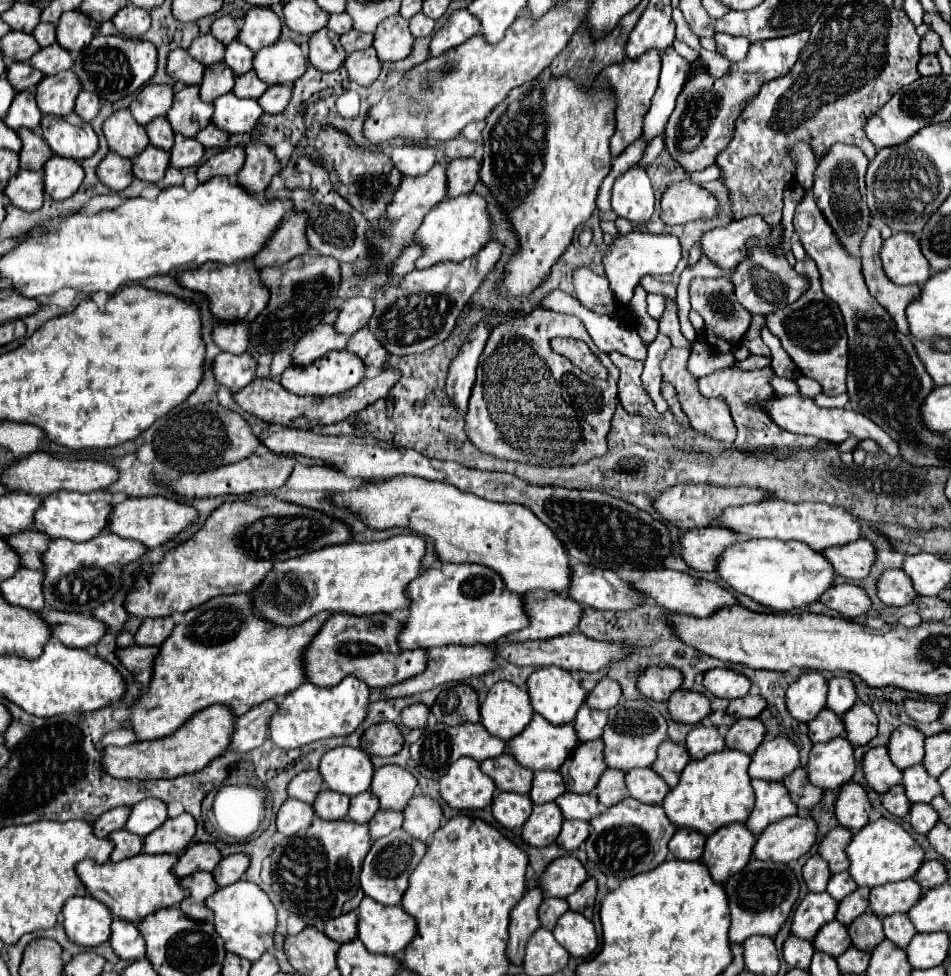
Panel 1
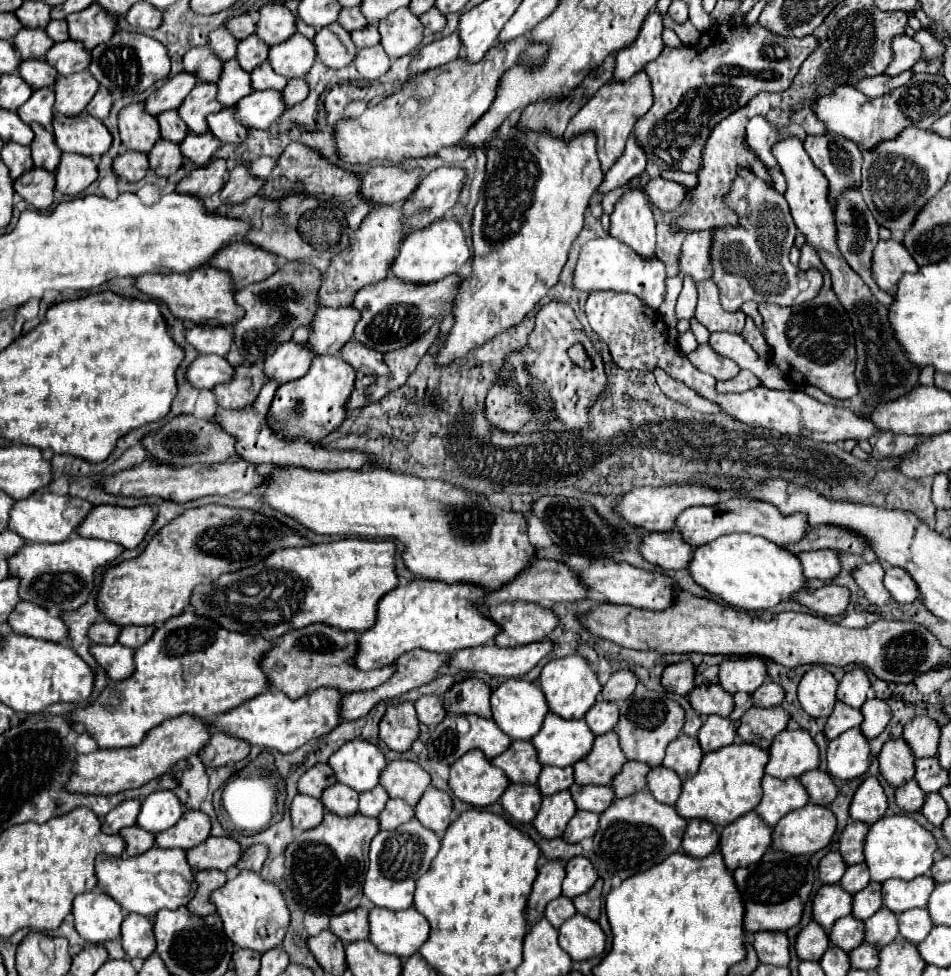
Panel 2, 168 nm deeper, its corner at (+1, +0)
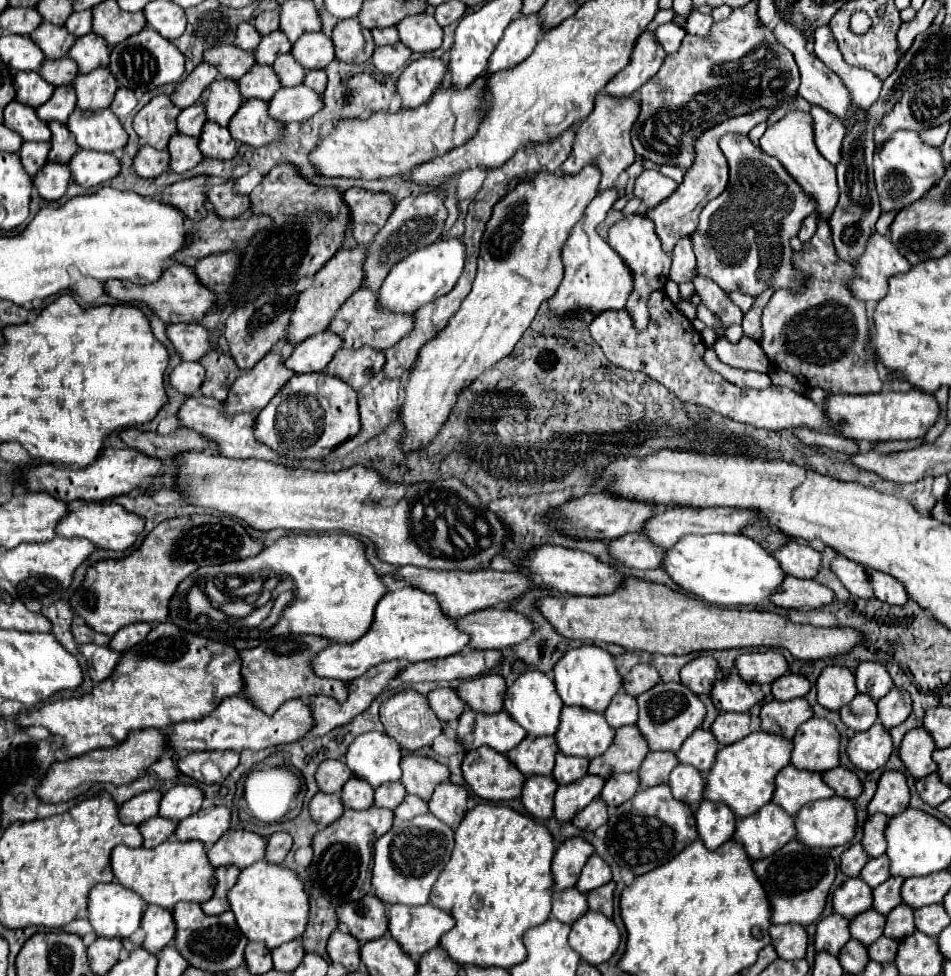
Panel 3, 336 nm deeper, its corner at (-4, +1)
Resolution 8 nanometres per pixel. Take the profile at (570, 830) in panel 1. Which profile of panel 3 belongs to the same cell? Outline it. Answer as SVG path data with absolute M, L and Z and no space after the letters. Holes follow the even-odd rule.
M595 799L583 811L579 811L571 823L581 831L595 831L607 823L607 805L601 803L601 799Z

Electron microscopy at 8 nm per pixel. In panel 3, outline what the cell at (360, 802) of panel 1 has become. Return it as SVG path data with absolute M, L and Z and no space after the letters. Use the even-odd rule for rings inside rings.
M399 781L395 783L385 783L381 787L375 789L373 793L373 805L375 807L383 807L383 809L393 809L401 803L401 799L405 797L405 787L401 787Z

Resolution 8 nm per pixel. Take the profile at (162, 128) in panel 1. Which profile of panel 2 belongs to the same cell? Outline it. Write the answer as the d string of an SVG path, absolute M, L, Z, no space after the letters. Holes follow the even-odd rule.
M178 110L162 112L162 114L158 116L158 122L160 122L160 132L162 132L162 138L164 138L164 140L180 142L180 140L184 140L184 136L188 134L188 126L186 126L184 120L178 116Z

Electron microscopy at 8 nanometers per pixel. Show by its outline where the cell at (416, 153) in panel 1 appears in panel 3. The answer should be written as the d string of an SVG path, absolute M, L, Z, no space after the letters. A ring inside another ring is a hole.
M351 187L345 191L343 199L349 205L353 215L353 223L343 243L345 249L361 245L361 243L371 243L395 207L393 195L387 191L375 193L369 189Z

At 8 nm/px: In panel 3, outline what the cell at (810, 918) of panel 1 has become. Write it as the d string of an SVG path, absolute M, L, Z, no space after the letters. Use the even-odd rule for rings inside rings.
M859 877L847 879L833 891L833 911L845 919L853 919L855 915L869 909L873 903L871 887L865 885Z

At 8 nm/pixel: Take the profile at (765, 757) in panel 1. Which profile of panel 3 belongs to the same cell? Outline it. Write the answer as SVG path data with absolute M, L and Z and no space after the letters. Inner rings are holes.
M811 717L805 721L795 737L791 751L791 765L823 773L839 765L839 733L827 719Z

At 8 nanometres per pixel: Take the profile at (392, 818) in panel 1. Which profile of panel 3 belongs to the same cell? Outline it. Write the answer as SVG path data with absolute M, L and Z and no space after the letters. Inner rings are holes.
M405 795L405 799L393 809L393 813L395 813L395 819L409 821L409 819L413 819L417 815L427 813L427 803L417 795Z

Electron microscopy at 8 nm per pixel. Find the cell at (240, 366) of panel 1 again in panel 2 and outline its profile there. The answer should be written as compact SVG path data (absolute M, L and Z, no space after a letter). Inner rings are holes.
M200 354L196 356L196 360L186 368L186 380L202 390L202 388L214 388L216 384L224 384L228 380L232 380L234 368L216 354Z

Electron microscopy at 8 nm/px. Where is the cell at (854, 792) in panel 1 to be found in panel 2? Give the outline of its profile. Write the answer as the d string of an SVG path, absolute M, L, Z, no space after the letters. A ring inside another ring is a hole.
M866 778L854 794L850 816L852 820L874 824L886 814L886 808L888 808L888 798L878 778Z

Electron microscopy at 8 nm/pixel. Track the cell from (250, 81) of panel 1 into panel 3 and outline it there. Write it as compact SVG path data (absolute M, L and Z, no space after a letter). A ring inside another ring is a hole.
M287 53L287 55L279 55L271 67L273 67L273 71L277 73L279 83L281 83L283 87L293 87L293 85L301 85L301 83L303 83L305 69L299 67L289 53Z

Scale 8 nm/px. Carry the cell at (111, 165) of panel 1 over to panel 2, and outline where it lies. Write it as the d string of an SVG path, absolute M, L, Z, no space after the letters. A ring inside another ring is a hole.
M126 150L114 160L114 172L128 180L128 182L138 182L146 176L150 164L148 164L148 154L146 152L136 152L136 150Z

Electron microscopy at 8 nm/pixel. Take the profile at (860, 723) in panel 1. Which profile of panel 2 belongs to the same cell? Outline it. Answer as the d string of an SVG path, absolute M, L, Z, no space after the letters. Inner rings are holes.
M868 698L866 704L862 706L862 714L864 714L864 724L860 728L866 738L876 738L892 718L892 710L880 698Z

